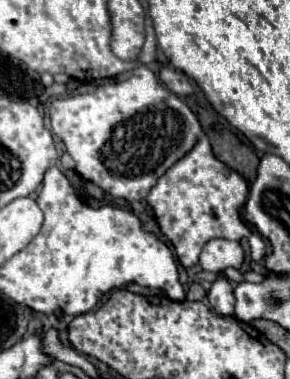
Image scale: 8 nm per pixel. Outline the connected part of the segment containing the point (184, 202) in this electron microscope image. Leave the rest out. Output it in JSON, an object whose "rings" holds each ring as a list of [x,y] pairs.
{"rings":[[[202,134],[194,148],[158,178],[158,184],[150,190],[146,200],[154,208],[154,216],[162,234],[174,244],[180,264],[190,268],[198,262],[198,256],[208,240],[242,240],[250,236],[250,228],[242,220],[246,196],[246,180],[212,154],[208,138]]]}

